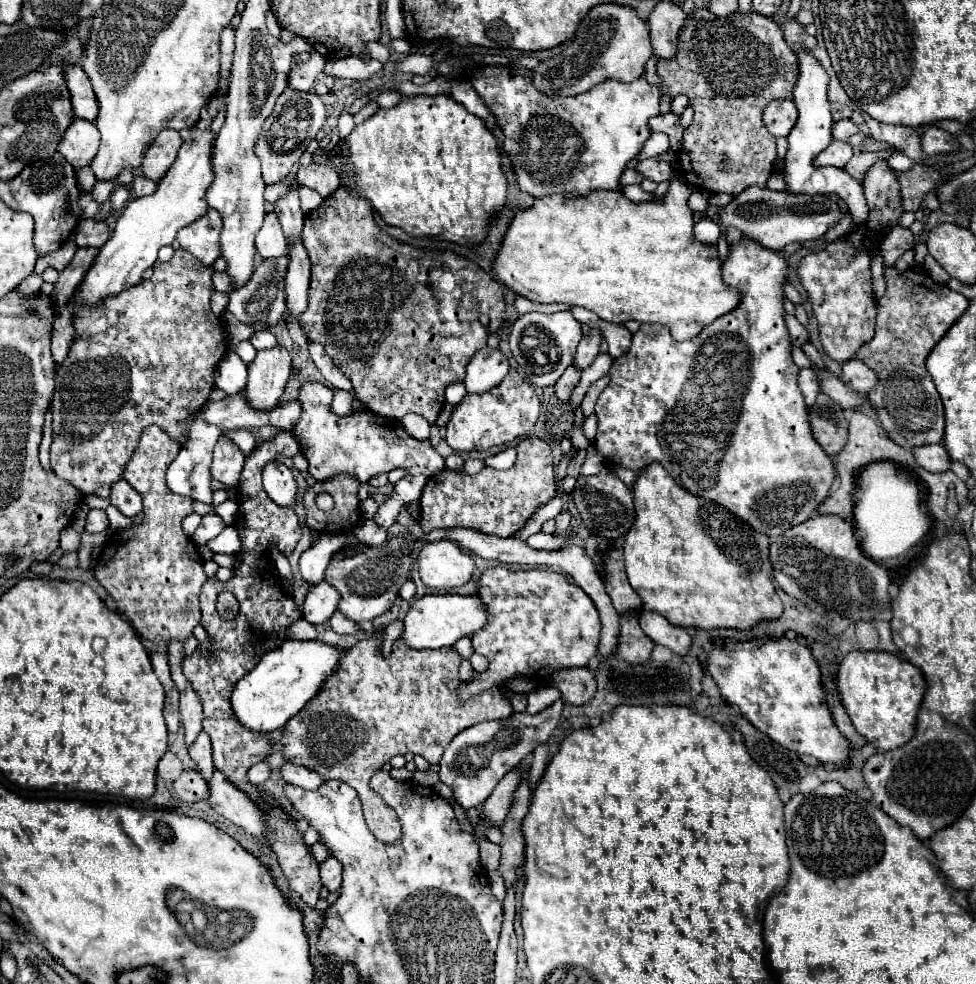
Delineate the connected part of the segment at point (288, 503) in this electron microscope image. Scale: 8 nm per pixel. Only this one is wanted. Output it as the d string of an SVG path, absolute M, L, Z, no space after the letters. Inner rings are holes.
M269 462L263 468L263 488L267 496L283 508L291 508L297 498L297 482L293 472L279 462Z

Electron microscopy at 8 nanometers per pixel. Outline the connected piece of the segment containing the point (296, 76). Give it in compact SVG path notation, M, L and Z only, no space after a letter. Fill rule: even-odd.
M311 52L311 58L307 62L297 62L291 66L289 88L297 92L313 92L315 78L323 70L323 66L325 66L325 58Z

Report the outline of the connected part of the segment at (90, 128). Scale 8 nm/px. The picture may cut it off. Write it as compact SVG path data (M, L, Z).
M73 118L73 124L63 134L57 150L67 158L67 162L73 168L83 168L89 166L89 160L93 160L93 156L97 154L97 146L99 146L97 126L87 120Z

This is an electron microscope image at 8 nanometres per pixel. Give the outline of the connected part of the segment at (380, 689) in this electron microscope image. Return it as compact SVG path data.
M379 630L375 636L357 642L353 648L345 652L345 656L339 662L339 672L335 672L333 678L325 682L319 696L315 696L299 712L299 716L287 722L283 732L283 754L289 762L307 766L309 770L321 774L325 780L335 778L353 786L363 800L363 812L369 830L379 840L393 842L399 838L399 820L395 818L397 814L393 812L393 808L385 806L385 802L369 788L369 778L393 756L407 754L407 752L419 754L431 766L435 766L439 764L445 746L453 740L457 732L485 720L509 718L513 714L513 708L499 688L485 690L477 694L473 700L467 700L465 704L457 700L457 690L461 684L457 670L463 658L455 648L413 650L403 640L395 640L391 656L383 656L381 644L383 644L383 632Z

